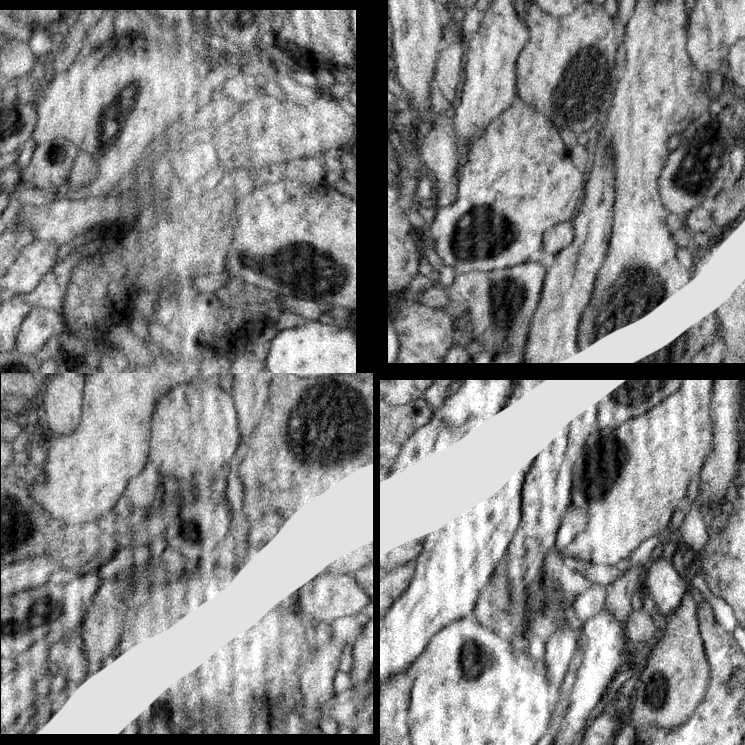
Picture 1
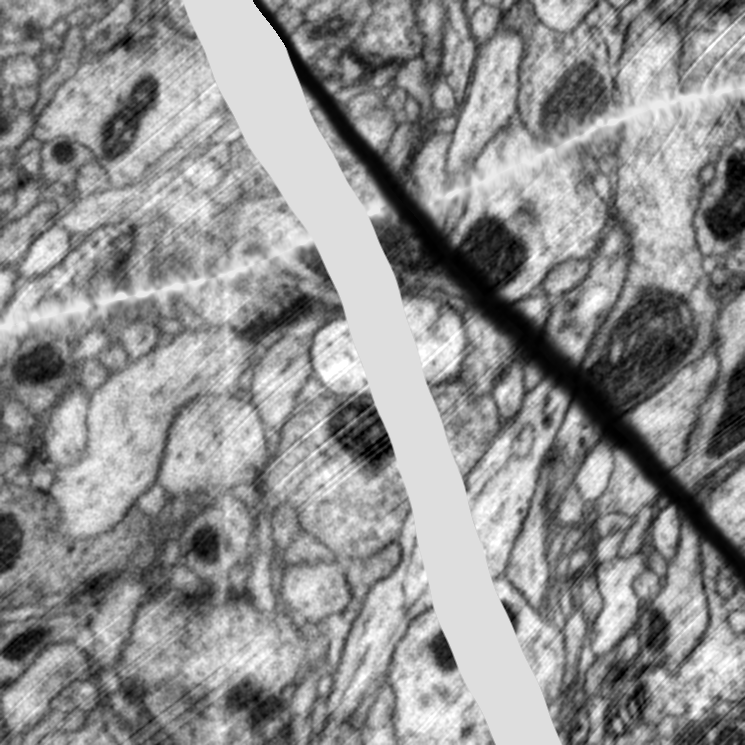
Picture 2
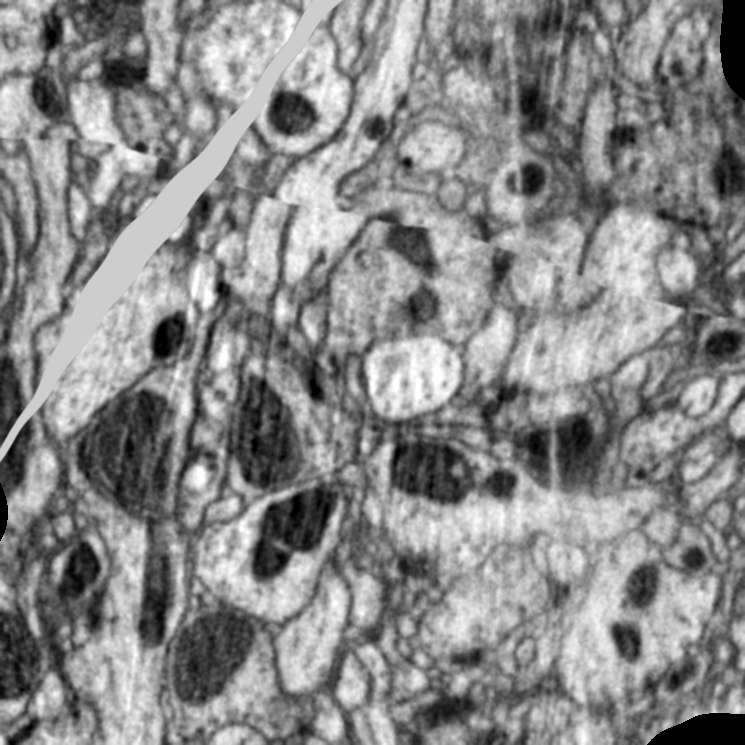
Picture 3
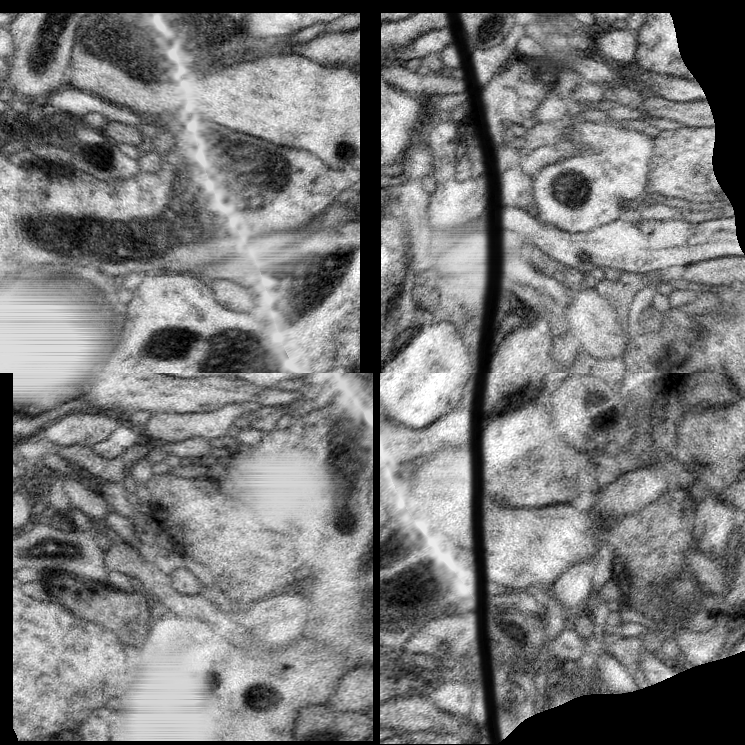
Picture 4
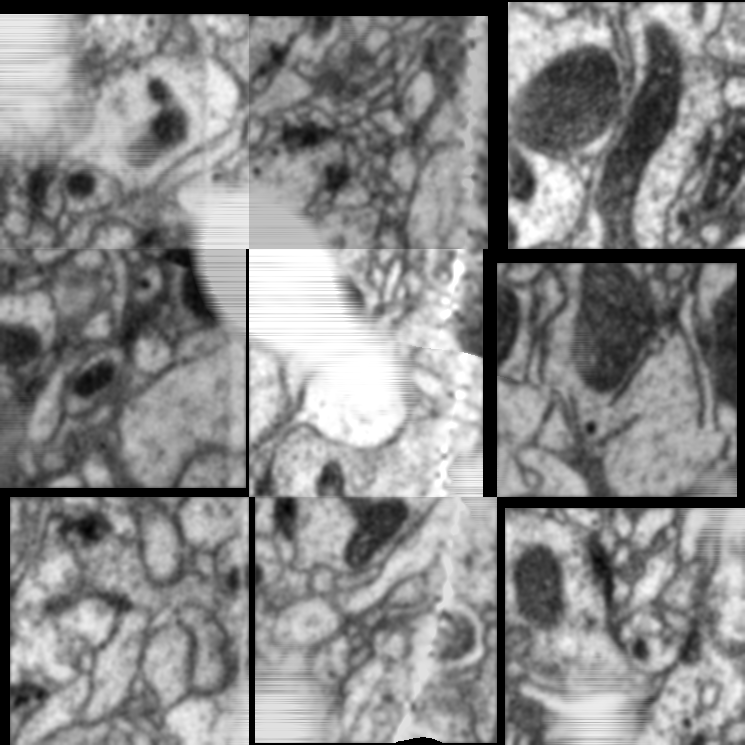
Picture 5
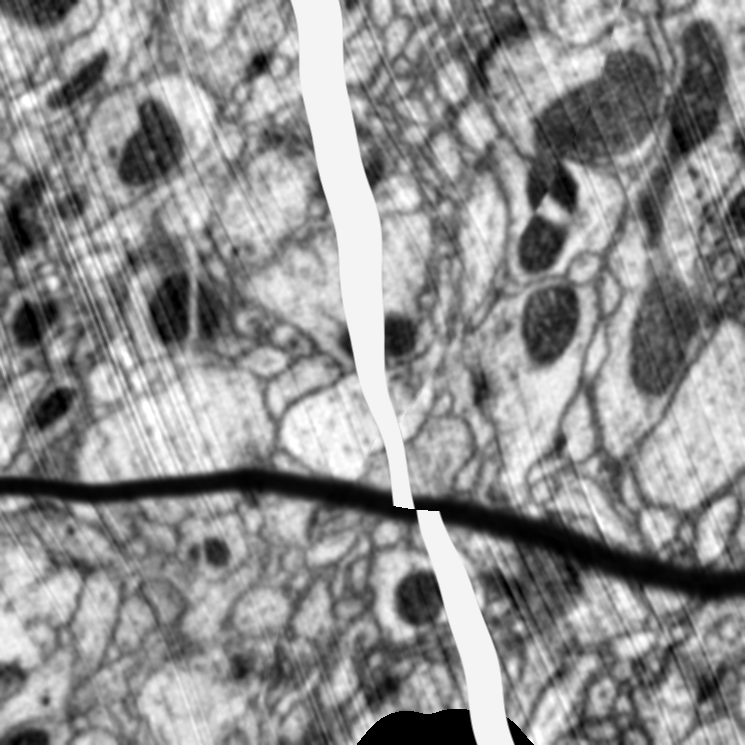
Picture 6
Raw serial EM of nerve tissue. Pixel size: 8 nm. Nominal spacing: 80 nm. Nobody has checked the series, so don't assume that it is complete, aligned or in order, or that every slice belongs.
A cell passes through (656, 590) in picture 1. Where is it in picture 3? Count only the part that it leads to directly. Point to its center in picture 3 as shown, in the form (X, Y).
(79, 213)

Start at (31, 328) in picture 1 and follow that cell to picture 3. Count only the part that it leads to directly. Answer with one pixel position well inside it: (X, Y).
(699, 394)

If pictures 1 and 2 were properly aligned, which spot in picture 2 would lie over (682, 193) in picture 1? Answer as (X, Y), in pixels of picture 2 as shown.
(716, 231)

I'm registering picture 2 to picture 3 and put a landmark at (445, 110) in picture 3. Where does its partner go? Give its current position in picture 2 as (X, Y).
(295, 637)

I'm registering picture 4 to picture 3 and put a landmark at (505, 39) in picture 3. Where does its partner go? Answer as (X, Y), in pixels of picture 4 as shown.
(713, 347)

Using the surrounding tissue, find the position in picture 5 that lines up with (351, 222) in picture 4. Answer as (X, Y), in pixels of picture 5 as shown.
(542, 413)

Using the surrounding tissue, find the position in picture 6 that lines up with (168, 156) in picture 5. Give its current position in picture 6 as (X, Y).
(153, 175)

